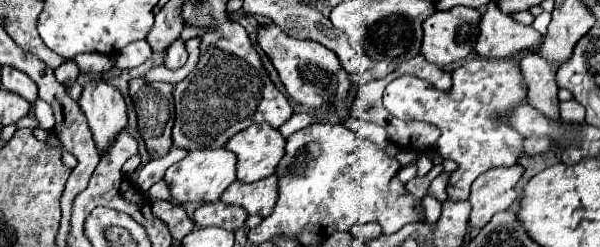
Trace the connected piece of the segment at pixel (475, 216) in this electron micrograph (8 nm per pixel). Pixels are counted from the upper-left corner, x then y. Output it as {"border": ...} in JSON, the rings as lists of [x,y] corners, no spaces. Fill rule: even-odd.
{"border":[[[520,165],[514,167],[498,167],[482,173],[472,183],[470,203],[470,225],[482,229],[496,213],[506,211],[518,199],[518,181],[524,169]]]}

